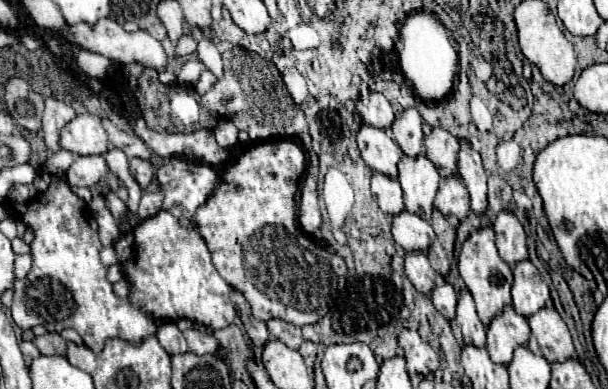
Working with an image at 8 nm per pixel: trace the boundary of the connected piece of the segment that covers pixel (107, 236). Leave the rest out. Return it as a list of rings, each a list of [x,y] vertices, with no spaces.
[[[93,196],[89,206],[91,206],[91,210],[95,214],[95,220],[99,224],[99,238],[103,242],[103,246],[111,246],[119,236],[119,228],[117,228],[115,218],[111,216],[109,208],[105,206],[105,198],[103,196]]]

